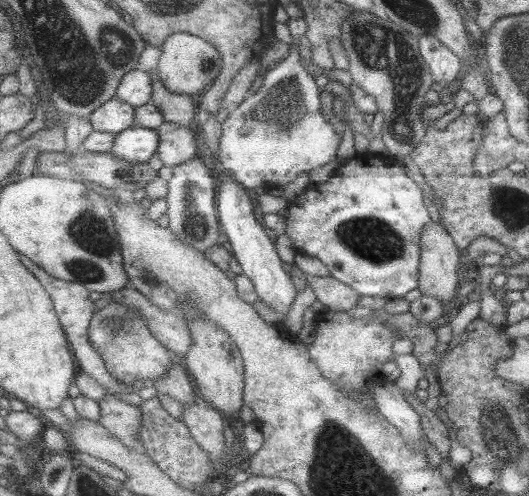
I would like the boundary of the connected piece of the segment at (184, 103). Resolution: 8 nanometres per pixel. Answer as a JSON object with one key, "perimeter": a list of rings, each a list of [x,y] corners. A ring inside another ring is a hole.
{"perimeter":[[[160,69],[150,71],[152,80],[155,83],[153,102],[161,109],[164,119],[168,122],[180,125],[195,125],[198,108],[194,104],[191,95],[174,94],[160,77]]]}

